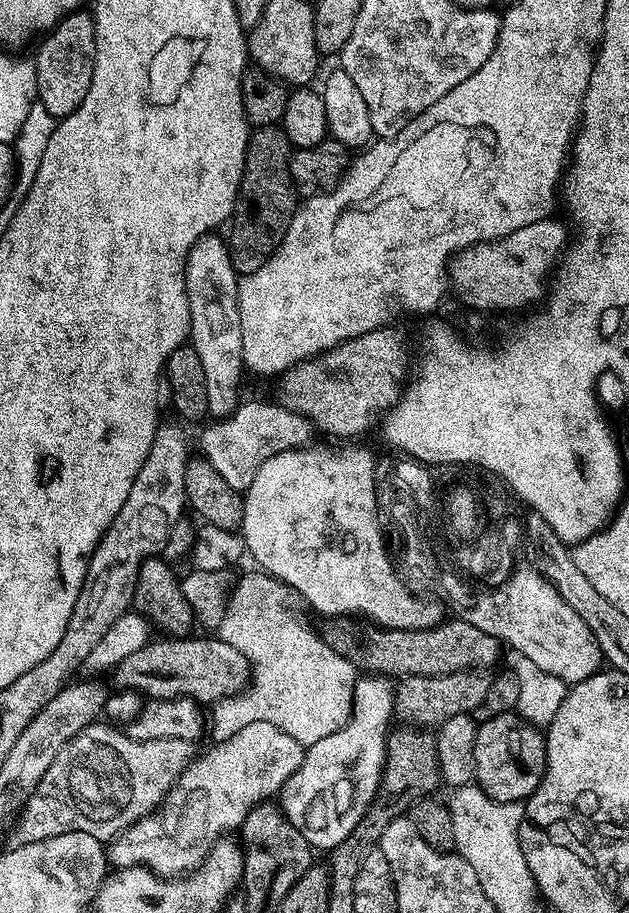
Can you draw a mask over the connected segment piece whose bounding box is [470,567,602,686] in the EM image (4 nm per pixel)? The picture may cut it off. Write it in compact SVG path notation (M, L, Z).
M535 567L524 568L524 572L520 572L512 584L508 584L508 588L512 588L508 596L504 596L504 592L496 592L496 596L488 596L488 600L480 600L480 608L472 612L470 626L486 630L486 634L520 652L516 654L523 659L534 662L538 670L554 674L569 686L601 671L600 647L592 637L592 631L562 599L551 581L544 579Z

